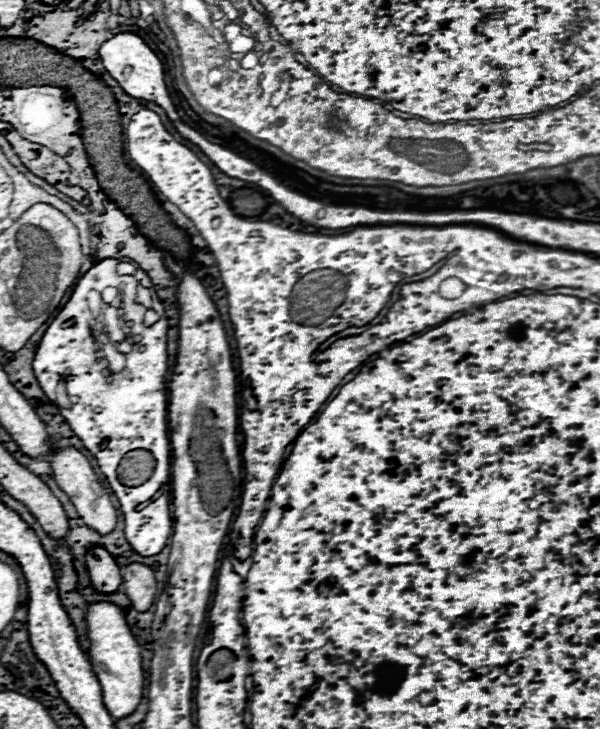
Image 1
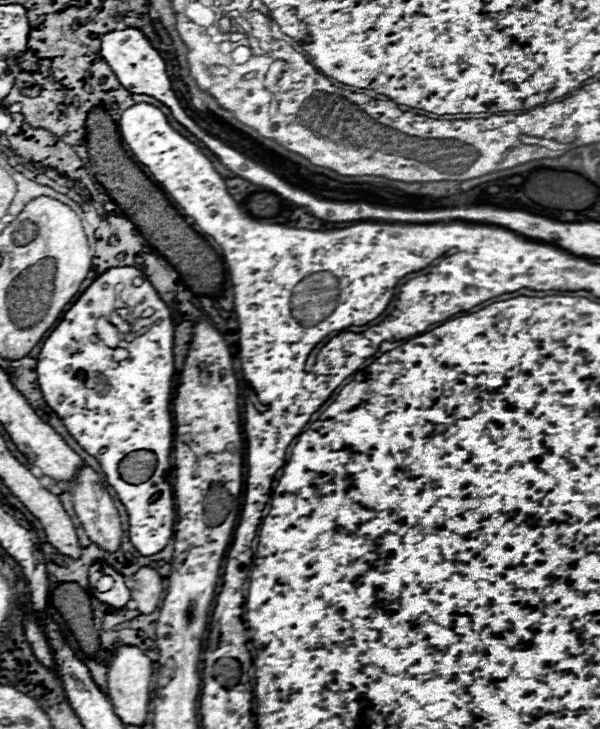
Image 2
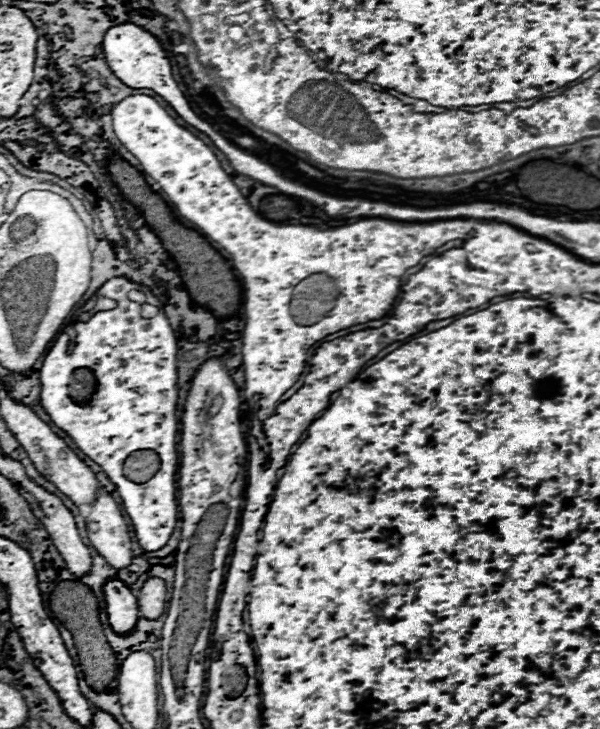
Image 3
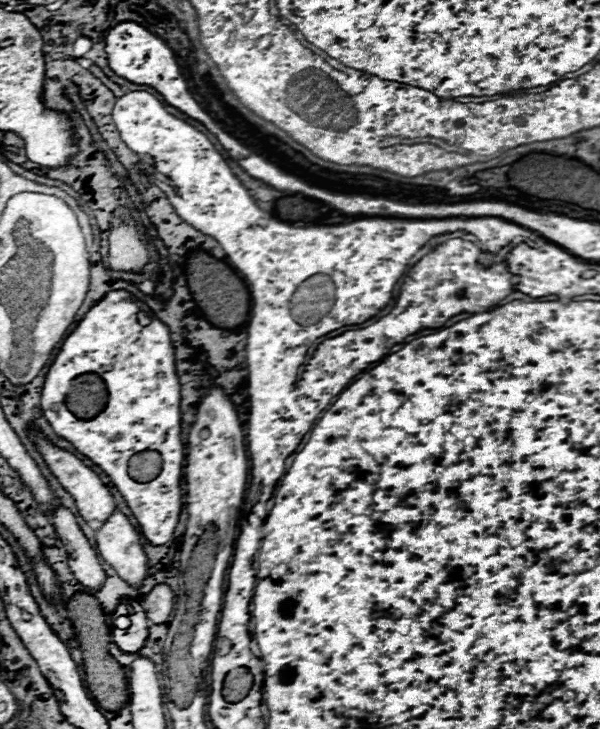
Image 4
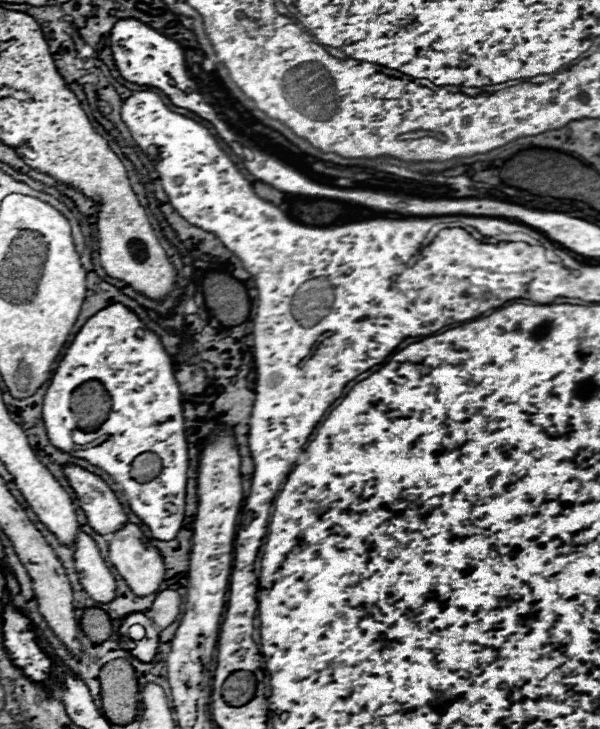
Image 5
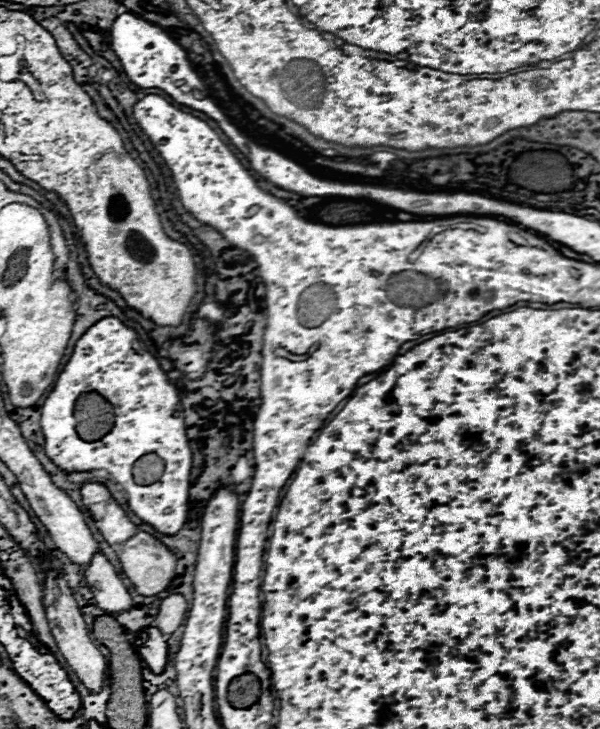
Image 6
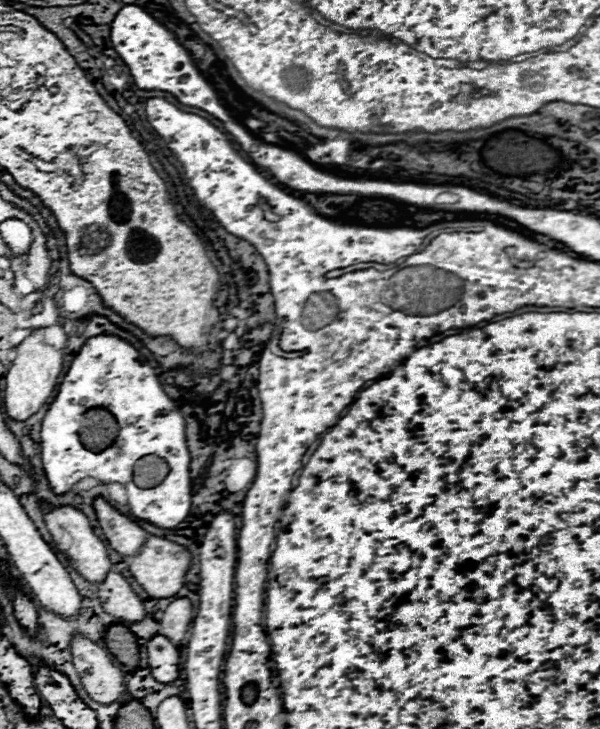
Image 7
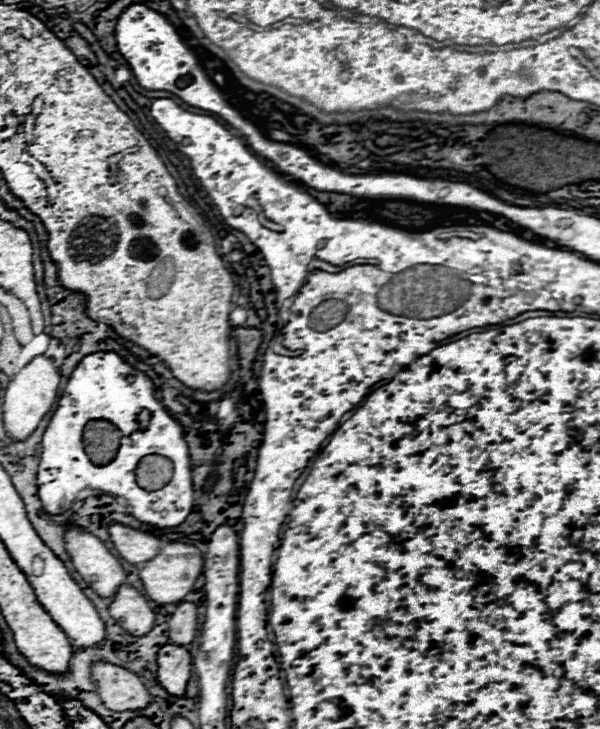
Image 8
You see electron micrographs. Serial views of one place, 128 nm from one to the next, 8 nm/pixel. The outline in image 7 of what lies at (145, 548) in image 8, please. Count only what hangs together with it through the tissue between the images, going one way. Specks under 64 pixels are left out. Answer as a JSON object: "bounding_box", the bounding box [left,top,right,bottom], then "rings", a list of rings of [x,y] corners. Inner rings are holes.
{"bounding_box":[94,498,148,556],"rings":[[[102,498],[94,500],[94,510],[100,522],[104,536],[108,538],[110,546],[124,556],[136,556],[144,542],[148,540],[148,532],[142,530],[138,524],[128,520],[124,514],[108,506]]]}

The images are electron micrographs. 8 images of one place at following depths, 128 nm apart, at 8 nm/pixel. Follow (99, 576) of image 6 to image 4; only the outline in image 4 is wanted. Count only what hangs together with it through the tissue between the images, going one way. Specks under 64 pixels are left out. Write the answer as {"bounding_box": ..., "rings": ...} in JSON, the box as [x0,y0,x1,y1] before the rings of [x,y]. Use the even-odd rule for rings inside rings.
{"bounding_box":[54,508,106,592],"rings":[[[58,508],[54,514],[54,530],[68,552],[68,566],[74,578],[90,592],[98,592],[106,582],[106,572],[102,570],[100,558],[80,526],[76,518],[66,508]]]}

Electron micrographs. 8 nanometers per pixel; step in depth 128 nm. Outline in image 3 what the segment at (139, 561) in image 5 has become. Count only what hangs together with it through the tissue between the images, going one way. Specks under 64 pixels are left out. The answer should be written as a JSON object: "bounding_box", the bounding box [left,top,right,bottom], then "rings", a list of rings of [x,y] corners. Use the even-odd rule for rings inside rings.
{"bounding_box":[86,490,132,568],"rings":[[[104,490],[98,492],[90,516],[86,516],[86,532],[92,546],[112,568],[126,568],[132,564],[132,538],[120,506]]]}

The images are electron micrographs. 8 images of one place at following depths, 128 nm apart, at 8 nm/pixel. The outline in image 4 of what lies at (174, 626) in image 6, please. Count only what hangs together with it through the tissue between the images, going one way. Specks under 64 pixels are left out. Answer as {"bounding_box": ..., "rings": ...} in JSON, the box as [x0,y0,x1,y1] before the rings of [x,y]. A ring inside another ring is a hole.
{"bounding_box":[140,584,174,624],"rings":[[[158,584],[140,604],[152,624],[162,624],[174,610],[174,592],[166,584]]]}

